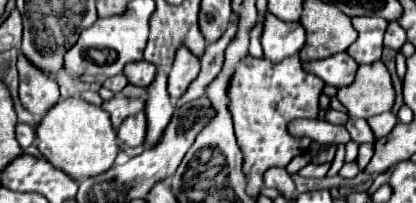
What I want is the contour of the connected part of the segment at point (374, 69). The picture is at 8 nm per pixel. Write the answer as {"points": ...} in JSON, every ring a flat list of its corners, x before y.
{"points":[[381,61,361,65,357,69,355,81,338,89,337,99,347,107,349,117,369,119,389,111,393,107,395,91,387,67]]}

